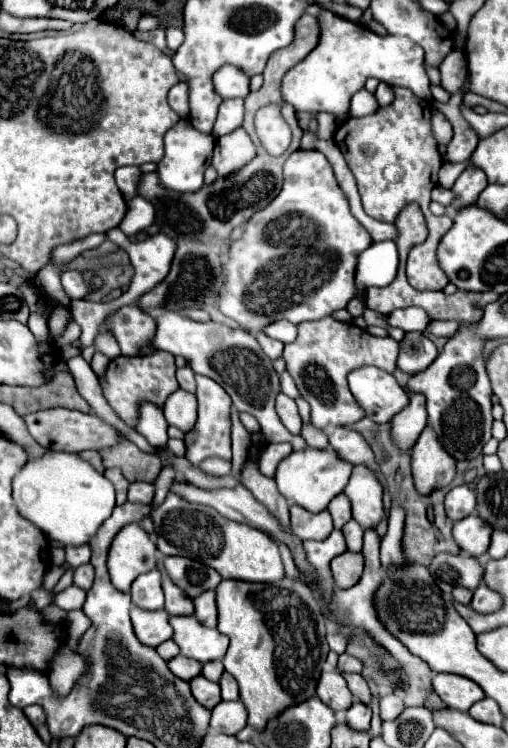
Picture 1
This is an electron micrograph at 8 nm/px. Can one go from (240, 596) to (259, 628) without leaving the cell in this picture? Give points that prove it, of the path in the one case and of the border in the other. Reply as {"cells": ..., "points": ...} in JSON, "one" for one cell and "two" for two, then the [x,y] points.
{"cells":"one","points":[[248,614]]}

